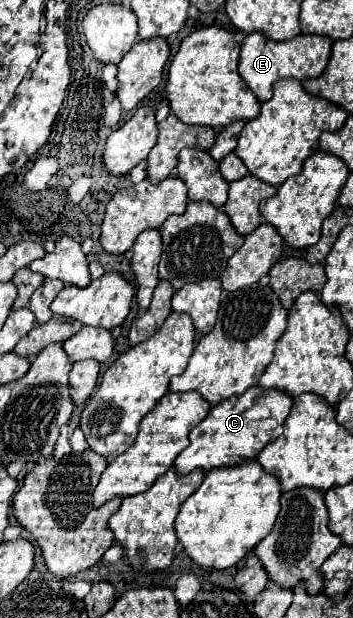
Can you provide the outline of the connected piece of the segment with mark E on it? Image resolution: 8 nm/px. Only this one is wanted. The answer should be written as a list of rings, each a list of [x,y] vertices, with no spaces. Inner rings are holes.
[[[256,31],[246,35],[242,43],[238,71],[246,81],[246,85],[250,87],[250,91],[256,95],[256,99],[264,103],[272,97],[272,85],[280,79],[304,81],[308,77],[318,77],[330,59],[330,47],[332,39],[328,39],[326,35],[296,35],[290,41],[274,41],[268,39],[264,33]]]

